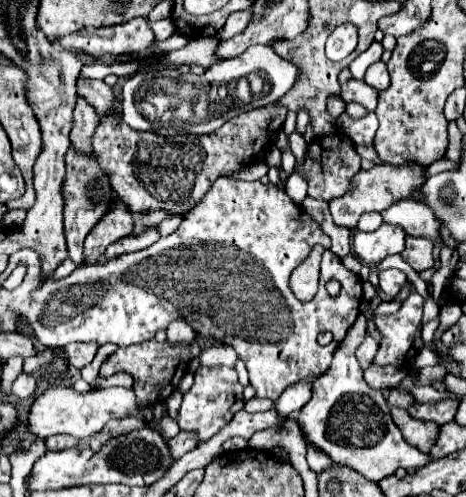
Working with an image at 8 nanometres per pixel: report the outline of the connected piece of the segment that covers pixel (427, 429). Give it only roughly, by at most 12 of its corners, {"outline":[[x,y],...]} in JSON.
{"outline":[[391,408],[403,436],[421,452],[437,442],[436,423],[415,420],[407,410]]}

